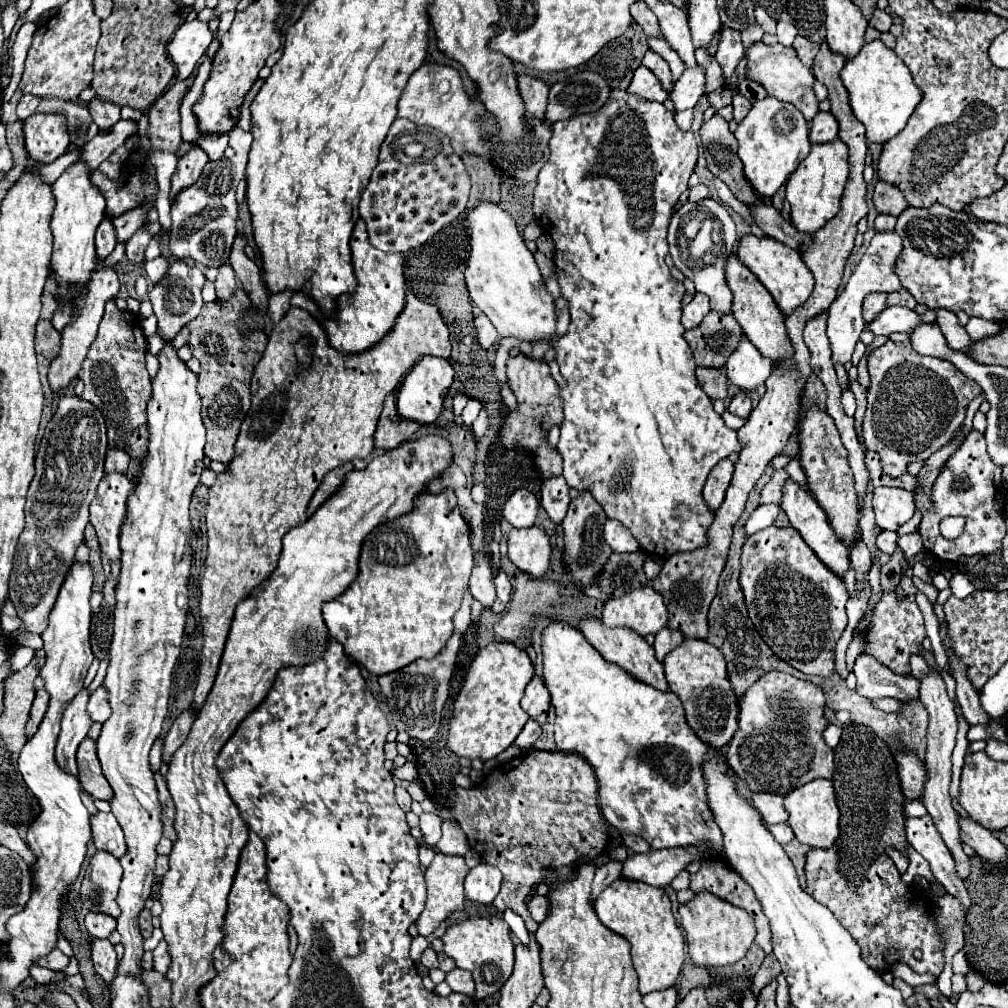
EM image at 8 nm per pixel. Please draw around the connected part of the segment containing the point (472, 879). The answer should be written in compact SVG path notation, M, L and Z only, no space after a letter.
M478 863L466 875L464 881L466 897L476 903L490 905L500 891L500 881L502 881L502 873L496 867L488 863Z

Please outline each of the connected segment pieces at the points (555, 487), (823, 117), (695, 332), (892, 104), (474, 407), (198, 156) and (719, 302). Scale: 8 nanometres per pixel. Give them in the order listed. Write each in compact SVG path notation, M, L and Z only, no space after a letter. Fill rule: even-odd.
M552 477L542 485L542 507L554 525L560 525L570 505L568 485L564 477Z
M816 113L810 125L812 143L828 143L838 137L838 123L832 113Z
M710 313L698 327L686 331L684 339L698 367L722 367L732 349L736 349L740 335L742 329L732 315L716 317L716 313Z
M882 41L866 43L852 61L846 61L842 69L842 81L850 93L850 107L856 119L866 127L866 139L880 145L906 127L908 117L922 99L922 91L916 87L910 69Z
M470 399L468 405L466 405L466 409L464 409L464 413L462 413L462 423L464 423L466 427L470 427L472 421L478 417L480 409L482 409L482 405L480 405L478 401L472 401L472 399Z
M192 149L192 153L186 153L180 161L178 167L172 175L172 189L170 189L170 201L176 199L176 195L180 191L184 191L186 187L194 185L196 179L200 177L204 165L208 163L208 155L202 153L202 149Z
M704 199L702 203L696 203L696 205L684 205L678 209L678 213L672 217L670 221L670 229L668 229L668 245L670 245L670 255L674 259L674 265L684 273L684 277L692 279L694 285L696 285L696 291L698 293L704 293L710 297L710 305L712 305L712 311L720 311L720 313L730 313L730 305L732 305L732 293L724 281L724 261L728 259L728 253L734 251L736 247L736 227L734 227L734 221L732 217L728 215L728 211L714 199ZM696 211L704 211L708 213L708 219L710 223L706 225L706 247L694 247L692 249L692 243L686 243L682 239L682 227L678 223L682 223L682 219L692 217ZM712 229L718 229L720 231L720 241L716 241L716 245L712 243Z

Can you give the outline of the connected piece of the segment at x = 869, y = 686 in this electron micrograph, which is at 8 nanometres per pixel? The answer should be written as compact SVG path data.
M860 655L854 665L856 675L856 693L864 697L894 697L900 701L918 701L918 681L914 677L900 677L880 669L876 661Z

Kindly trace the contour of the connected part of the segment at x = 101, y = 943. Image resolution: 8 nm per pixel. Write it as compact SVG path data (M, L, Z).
M92 939L92 963L94 971L104 979L104 983L112 983L118 971L118 957L108 939Z

